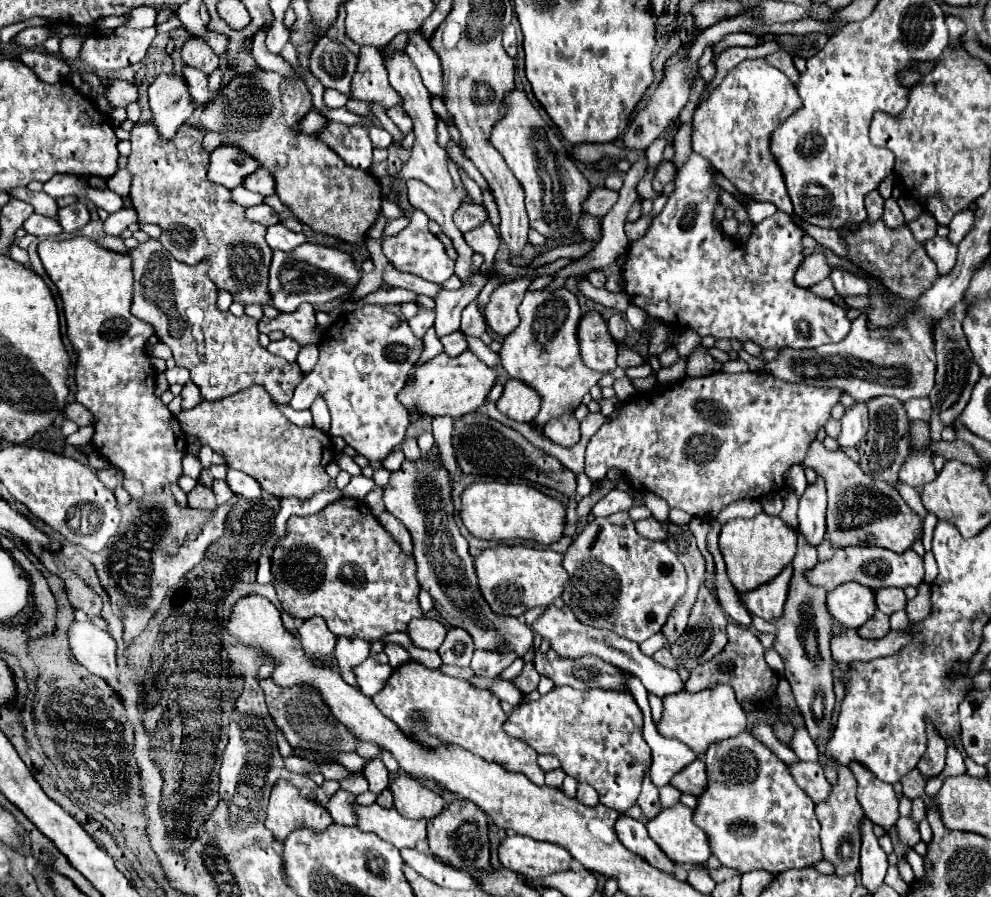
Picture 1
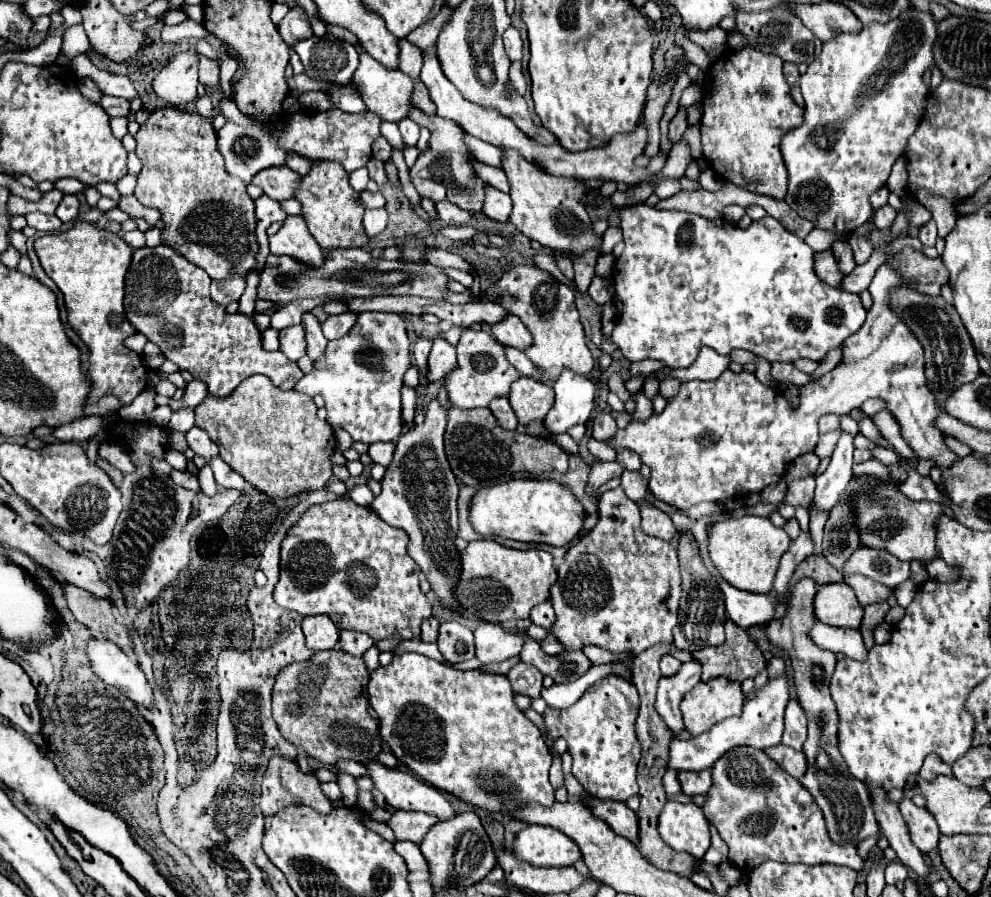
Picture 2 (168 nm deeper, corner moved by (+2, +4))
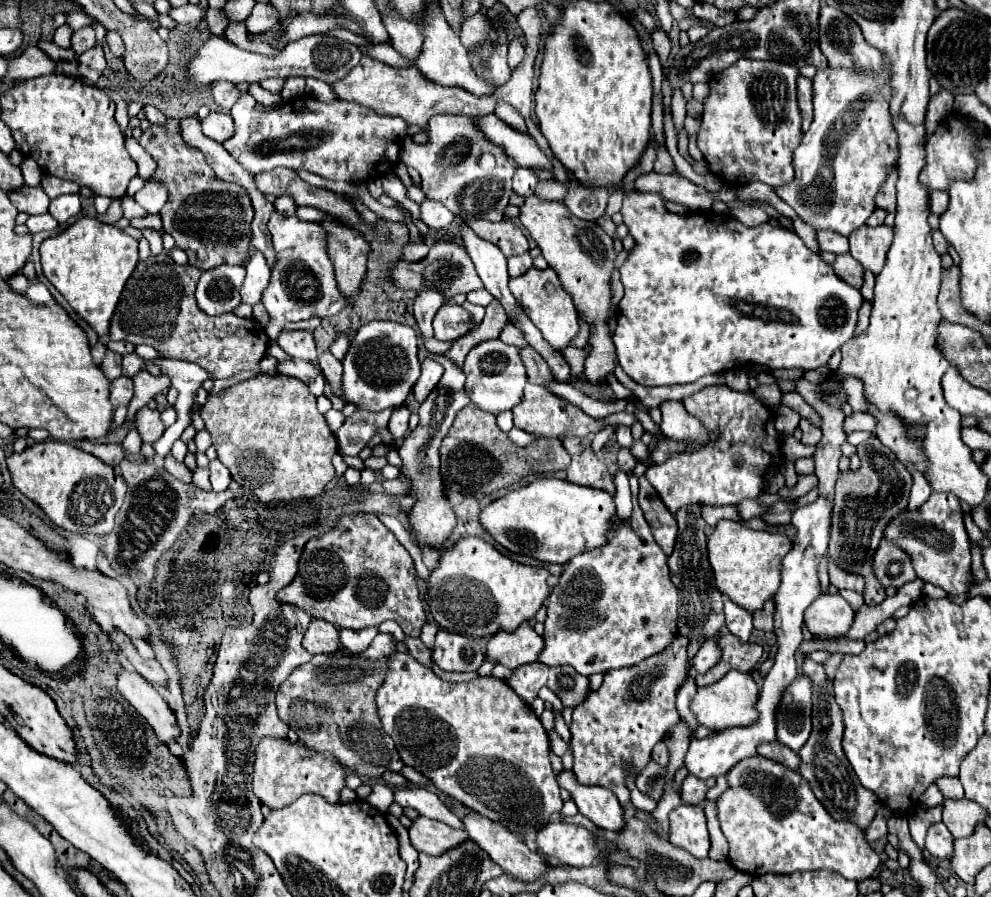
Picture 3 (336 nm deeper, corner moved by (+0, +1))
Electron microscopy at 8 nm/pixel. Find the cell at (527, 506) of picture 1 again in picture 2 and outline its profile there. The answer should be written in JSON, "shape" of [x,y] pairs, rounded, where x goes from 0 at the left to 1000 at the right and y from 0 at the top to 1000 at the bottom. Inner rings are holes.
{"shape":[[[519,534],[486,543],[474,559],[474,583],[486,599],[513,599],[567,610],[587,594],[587,579],[589,567],[577,547],[555,534]]]}

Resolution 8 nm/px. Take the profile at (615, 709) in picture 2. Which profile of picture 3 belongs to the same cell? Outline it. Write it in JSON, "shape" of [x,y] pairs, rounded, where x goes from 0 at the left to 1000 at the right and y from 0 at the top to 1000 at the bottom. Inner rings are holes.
{"shape":[[[682,707],[666,729],[660,729],[636,745],[614,747],[607,765],[601,771],[595,771],[593,780],[585,785],[585,789],[579,789],[575,805],[575,832],[579,838],[579,863],[585,874],[609,876],[622,885],[628,899],[636,896],[636,881],[630,874],[630,854],[638,849],[642,861],[646,861],[654,852],[658,834],[678,809],[686,805],[682,771],[698,747],[692,727],[694,718],[694,709]]]}

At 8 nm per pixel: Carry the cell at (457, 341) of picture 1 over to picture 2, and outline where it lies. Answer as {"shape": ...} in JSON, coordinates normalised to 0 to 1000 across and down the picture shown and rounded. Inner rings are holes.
{"shape":[[[440,376],[434,391],[434,425],[444,425],[460,405],[460,387],[448,376]]]}

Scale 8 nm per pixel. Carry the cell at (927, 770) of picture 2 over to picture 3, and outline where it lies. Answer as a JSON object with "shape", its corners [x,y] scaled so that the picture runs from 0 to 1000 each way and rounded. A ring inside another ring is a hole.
{"shape":[[[949,867],[949,870],[945,870],[945,874],[949,876],[953,890],[961,890],[961,892],[973,890],[973,881],[971,881],[971,874],[967,867]]]}

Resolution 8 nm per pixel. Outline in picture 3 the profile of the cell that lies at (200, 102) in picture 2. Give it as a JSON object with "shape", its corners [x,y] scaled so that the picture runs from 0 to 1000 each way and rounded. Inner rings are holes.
{"shape":[[[212,125],[210,132],[204,134],[204,147],[218,156],[218,158],[228,158],[230,154],[236,152],[236,134],[232,127],[226,125]]]}

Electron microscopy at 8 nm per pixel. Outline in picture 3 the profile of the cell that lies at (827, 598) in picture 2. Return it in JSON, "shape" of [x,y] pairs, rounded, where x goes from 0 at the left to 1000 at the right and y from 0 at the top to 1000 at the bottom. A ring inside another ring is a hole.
{"shape":[[[827,662],[815,682],[811,682],[811,696],[821,711],[840,713],[852,709],[862,693],[860,676],[848,662]]]}

